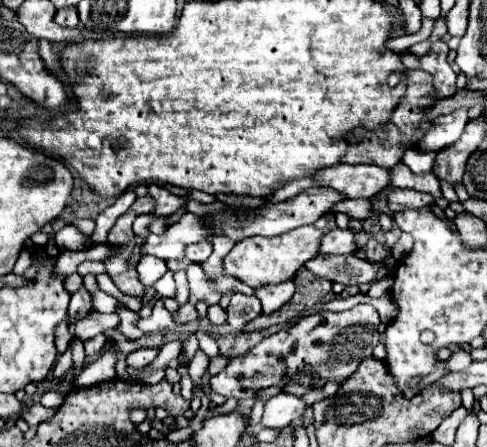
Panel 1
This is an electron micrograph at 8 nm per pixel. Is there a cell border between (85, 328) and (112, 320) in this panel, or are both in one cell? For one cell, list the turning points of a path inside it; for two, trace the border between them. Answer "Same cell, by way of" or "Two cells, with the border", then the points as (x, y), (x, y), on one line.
Same cell, by way of (98, 324)

